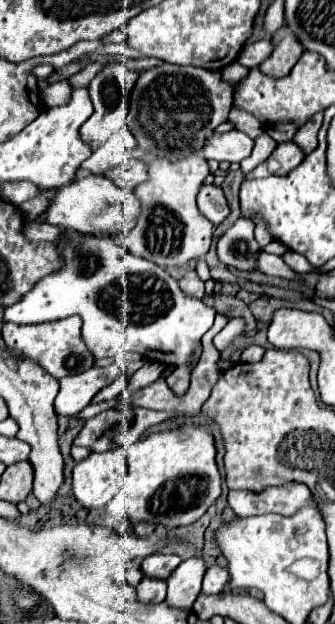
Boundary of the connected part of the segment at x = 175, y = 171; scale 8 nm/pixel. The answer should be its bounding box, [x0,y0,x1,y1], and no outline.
[120,155,214,267]

